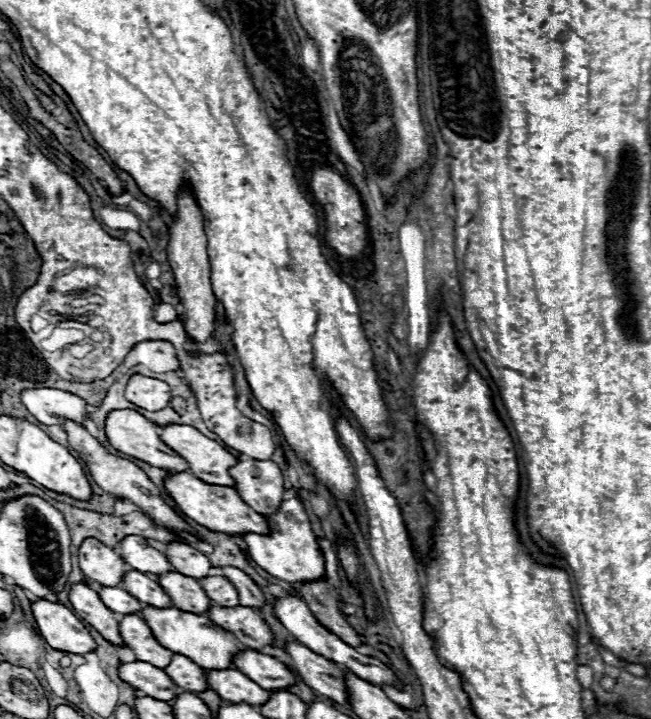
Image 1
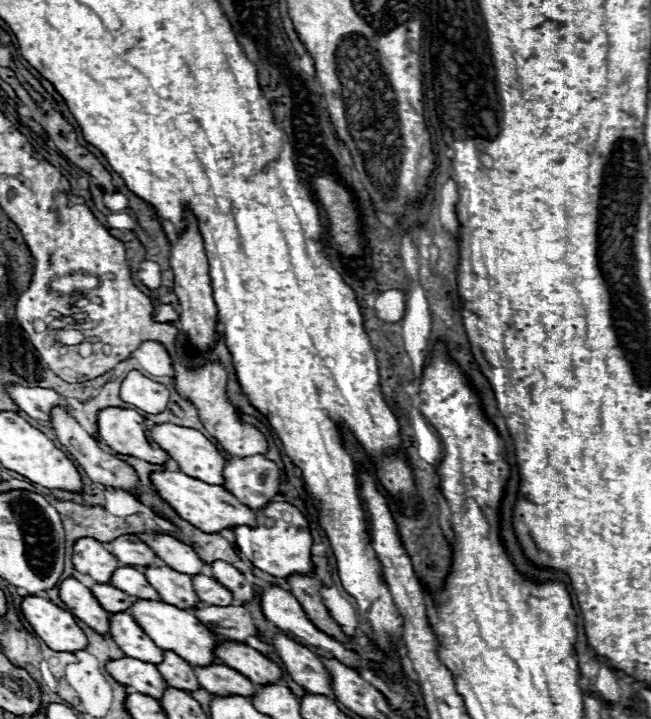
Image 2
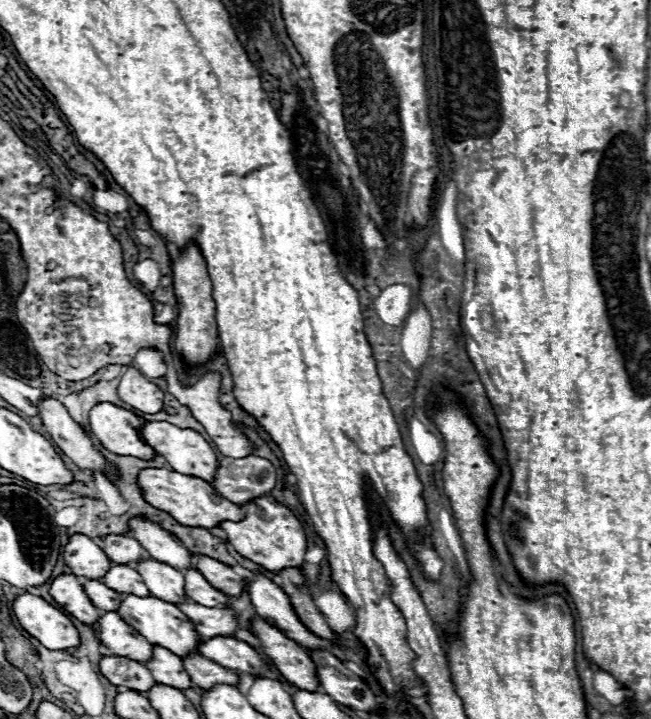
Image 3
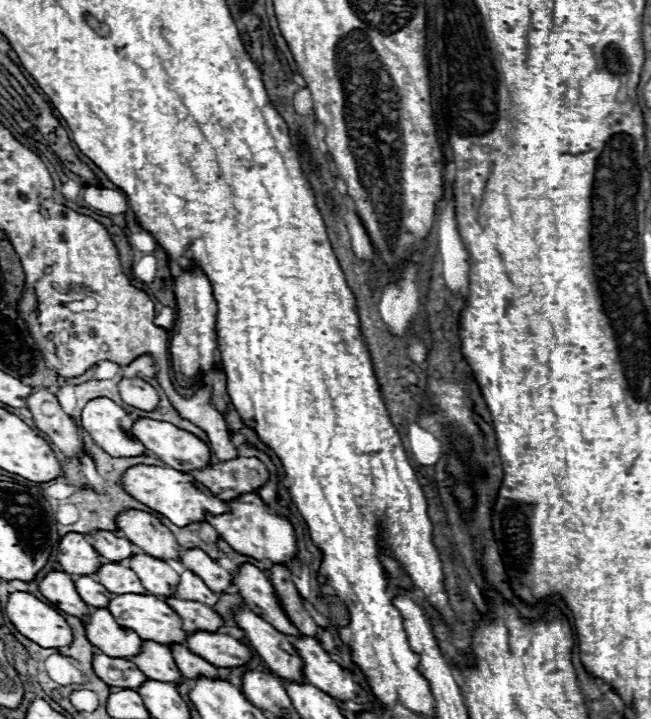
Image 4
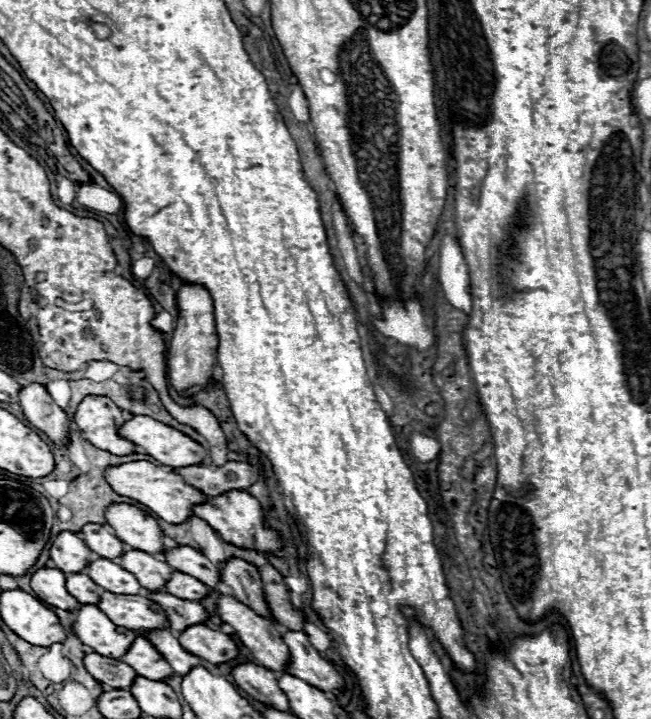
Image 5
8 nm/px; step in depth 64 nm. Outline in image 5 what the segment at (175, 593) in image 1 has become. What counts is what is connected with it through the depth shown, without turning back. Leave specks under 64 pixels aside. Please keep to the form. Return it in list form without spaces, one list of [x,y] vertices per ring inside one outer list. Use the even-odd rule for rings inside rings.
[[[128,550],[124,552],[124,556],[120,558],[120,566],[128,572],[132,572],[136,576],[136,580],[140,582],[142,588],[150,590],[150,592],[166,592],[164,584],[168,584],[168,580],[172,578],[172,566],[168,566],[166,562],[158,560],[152,554],[146,554],[142,550]]]

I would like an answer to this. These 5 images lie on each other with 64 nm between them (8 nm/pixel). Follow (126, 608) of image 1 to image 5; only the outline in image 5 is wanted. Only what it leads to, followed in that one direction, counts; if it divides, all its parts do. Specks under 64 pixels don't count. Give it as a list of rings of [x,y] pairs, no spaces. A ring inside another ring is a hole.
[[[68,574],[68,592],[72,592],[80,604],[98,604],[100,592],[104,590],[86,574]]]

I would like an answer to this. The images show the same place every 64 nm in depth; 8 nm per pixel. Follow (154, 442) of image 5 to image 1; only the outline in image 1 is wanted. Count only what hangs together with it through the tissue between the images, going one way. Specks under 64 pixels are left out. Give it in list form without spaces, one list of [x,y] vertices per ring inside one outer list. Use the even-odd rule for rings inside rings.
[[[186,424],[164,426],[162,440],[190,464],[190,470],[196,478],[204,480],[206,484],[234,488],[236,480],[228,470],[238,462],[238,458],[222,444],[206,438],[202,432]]]

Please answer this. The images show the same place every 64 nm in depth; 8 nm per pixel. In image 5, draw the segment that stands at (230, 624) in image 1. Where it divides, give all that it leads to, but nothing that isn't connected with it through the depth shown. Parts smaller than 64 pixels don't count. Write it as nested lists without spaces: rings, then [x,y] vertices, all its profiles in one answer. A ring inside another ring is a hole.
[[[148,592],[148,598],[158,602],[164,612],[168,614],[170,628],[180,634],[188,624],[206,624],[210,620],[206,608],[200,602],[190,602],[190,600],[180,600],[168,592]]]

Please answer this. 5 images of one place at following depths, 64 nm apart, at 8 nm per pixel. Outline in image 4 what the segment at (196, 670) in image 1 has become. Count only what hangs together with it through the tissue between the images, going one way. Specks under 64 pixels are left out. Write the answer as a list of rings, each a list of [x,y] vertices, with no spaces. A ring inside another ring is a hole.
[[[144,640],[142,654],[132,656],[128,660],[132,660],[150,680],[160,680],[160,682],[168,682],[168,684],[180,684],[184,680],[182,672],[178,670],[178,666],[174,662],[172,652],[158,642]]]

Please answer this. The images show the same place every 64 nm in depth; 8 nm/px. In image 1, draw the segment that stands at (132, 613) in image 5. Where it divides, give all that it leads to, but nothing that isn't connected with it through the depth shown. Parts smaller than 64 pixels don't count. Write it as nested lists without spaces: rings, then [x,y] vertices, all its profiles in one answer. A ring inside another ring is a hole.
[[[148,606],[140,612],[140,616],[144,616],[144,620],[148,620],[148,626],[152,628],[152,634],[156,636],[156,640],[172,650],[172,652],[180,652],[182,656],[188,656],[192,662],[200,664],[200,668],[208,670],[208,668],[234,668],[234,654],[238,654],[240,650],[246,650],[246,646],[228,630],[220,628],[218,624],[214,624],[208,616],[198,616],[192,612],[182,612],[176,608],[154,608]]]

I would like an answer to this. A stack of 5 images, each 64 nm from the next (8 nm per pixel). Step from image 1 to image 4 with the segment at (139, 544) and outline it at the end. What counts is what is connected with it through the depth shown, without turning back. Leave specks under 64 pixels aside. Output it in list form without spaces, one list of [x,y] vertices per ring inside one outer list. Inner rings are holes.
[[[100,530],[100,532],[94,532],[88,536],[92,546],[96,548],[96,552],[100,556],[104,556],[106,560],[116,560],[116,562],[122,562],[122,560],[128,560],[136,554],[136,546],[122,538],[120,534],[114,534],[114,532],[108,532],[108,530]]]

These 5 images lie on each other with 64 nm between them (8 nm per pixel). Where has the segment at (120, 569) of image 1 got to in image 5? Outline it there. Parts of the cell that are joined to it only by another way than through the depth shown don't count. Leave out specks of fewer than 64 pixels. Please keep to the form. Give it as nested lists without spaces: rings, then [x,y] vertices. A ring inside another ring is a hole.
[[[60,532],[52,540],[50,558],[56,564],[56,568],[62,570],[64,574],[82,572],[88,566],[90,556],[92,556],[90,548],[76,532]]]

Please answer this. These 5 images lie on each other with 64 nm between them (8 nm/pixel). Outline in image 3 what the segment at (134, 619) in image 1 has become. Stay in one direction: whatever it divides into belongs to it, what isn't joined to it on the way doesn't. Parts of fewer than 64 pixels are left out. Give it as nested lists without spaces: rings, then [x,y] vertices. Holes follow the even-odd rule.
[[[106,612],[100,616],[98,624],[92,626],[100,642],[110,648],[116,656],[128,656],[132,660],[150,660],[152,658],[152,644],[136,632],[132,626],[128,626],[120,614]]]

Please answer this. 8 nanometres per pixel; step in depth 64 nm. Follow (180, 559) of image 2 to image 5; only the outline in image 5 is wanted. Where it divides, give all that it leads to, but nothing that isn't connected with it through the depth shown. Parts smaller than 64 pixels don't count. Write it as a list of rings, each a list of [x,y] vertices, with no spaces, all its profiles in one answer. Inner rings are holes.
[[[114,504],[106,510],[106,522],[124,544],[148,552],[152,556],[164,554],[164,532],[158,520],[144,510],[130,504]]]

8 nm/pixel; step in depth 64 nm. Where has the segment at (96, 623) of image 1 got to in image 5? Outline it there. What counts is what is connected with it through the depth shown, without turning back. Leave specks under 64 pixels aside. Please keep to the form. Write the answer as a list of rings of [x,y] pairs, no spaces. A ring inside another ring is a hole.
[[[58,568],[36,570],[32,574],[30,584],[38,598],[42,598],[44,602],[48,602],[56,608],[62,608],[68,612],[76,612],[82,608],[82,604],[66,590],[66,574],[60,572]]]

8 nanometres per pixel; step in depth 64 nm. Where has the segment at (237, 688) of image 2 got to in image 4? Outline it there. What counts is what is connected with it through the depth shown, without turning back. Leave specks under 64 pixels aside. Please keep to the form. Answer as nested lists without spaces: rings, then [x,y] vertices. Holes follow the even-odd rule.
[[[172,646],[172,656],[182,672],[184,678],[188,680],[198,680],[198,676],[206,676],[206,678],[220,678],[218,668],[214,664],[210,664],[208,660],[196,656],[194,652],[190,652],[186,646]]]

